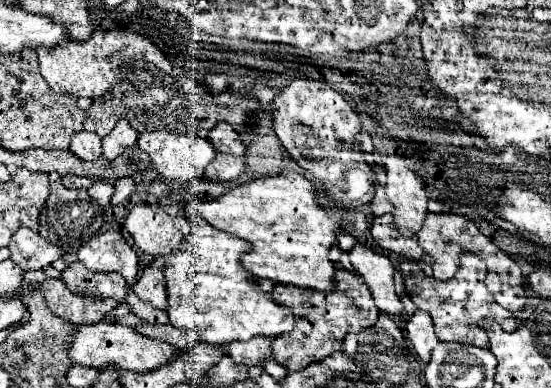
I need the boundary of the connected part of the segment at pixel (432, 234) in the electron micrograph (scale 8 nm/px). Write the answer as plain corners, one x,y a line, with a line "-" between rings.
429,213
423,227
421,227
421,231
417,233
417,239
424,252
433,258
433,276
440,281
447,281
455,276
459,268
456,267
456,263
463,252
459,244
455,245
455,242
450,243
449,241
461,243
467,251
473,251
473,253
481,255
483,259
491,259
491,271
509,271
509,269
517,267
517,263
509,255
499,253
499,251
489,253
487,237
479,233
479,229
473,225
472,221
457,214

